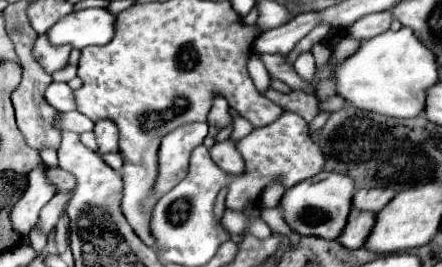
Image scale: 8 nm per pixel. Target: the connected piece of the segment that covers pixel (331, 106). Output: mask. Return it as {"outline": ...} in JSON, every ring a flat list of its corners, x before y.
{"outline":[[329,96,329,98,325,98,323,102,319,102,319,110,331,114,331,112,339,110,343,104,345,104,345,100,341,100,339,96]]}

